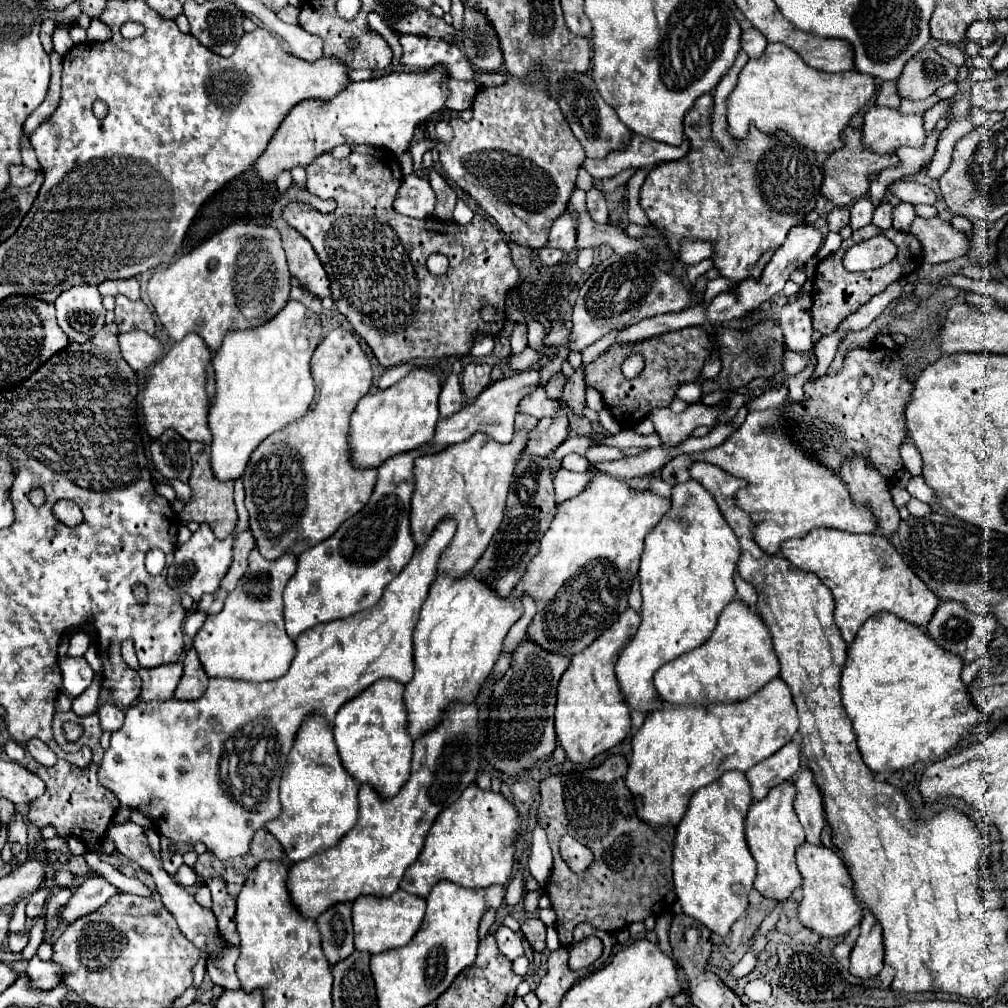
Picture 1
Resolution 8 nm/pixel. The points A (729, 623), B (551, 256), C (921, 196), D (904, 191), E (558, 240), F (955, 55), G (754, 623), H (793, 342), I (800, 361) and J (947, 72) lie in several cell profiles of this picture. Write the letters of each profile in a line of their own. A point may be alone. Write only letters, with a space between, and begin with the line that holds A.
A G
B
C D
E
F
H
I
J

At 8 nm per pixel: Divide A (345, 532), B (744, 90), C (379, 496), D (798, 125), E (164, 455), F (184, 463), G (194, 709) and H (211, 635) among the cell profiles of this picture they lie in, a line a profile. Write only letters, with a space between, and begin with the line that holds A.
A C
B D
E F
G
H

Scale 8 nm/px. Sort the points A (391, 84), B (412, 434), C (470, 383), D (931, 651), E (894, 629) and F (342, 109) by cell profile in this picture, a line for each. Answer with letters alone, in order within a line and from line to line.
A F
B
C
D E

